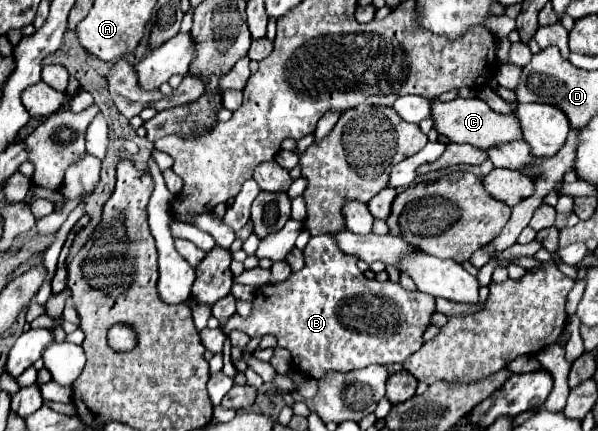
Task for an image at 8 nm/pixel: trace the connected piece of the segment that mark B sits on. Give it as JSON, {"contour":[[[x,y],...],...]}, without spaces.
{"contour":[[[332,235],[312,237],[304,259],[304,269],[292,273],[286,283],[258,289],[248,319],[234,315],[224,329],[228,333],[240,329],[250,337],[276,335],[278,347],[288,349],[296,359],[296,369],[312,379],[328,371],[348,373],[374,363],[404,363],[422,347],[422,335],[436,313],[434,297],[406,291],[400,283],[366,279],[356,265],[358,259],[346,255]]]}

